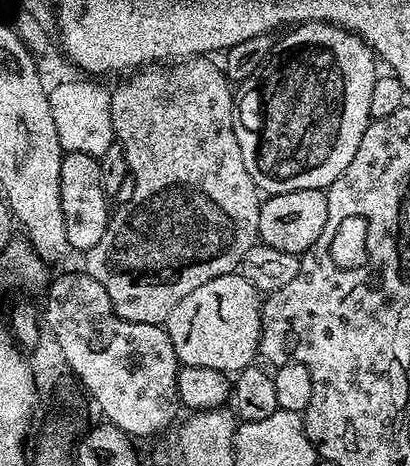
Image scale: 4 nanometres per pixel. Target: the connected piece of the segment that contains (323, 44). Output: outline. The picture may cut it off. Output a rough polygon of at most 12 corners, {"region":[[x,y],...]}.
{"region":[[306,21],[234,101],[268,195],[327,190],[370,124],[378,58]]}

